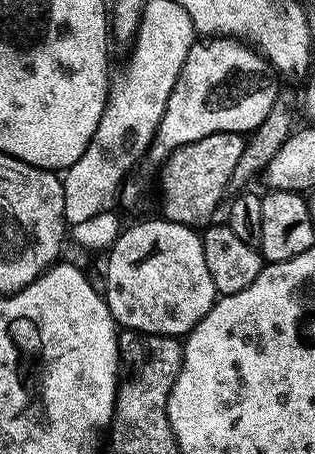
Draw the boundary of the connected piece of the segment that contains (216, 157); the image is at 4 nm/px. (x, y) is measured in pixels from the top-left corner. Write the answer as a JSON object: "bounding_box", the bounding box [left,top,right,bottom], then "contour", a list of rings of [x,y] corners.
{"bounding_box":[160,131,246,229],"contour":[[[221,131],[200,137],[200,141],[192,141],[173,151],[160,167],[161,218],[195,229],[211,226],[215,222],[214,214],[222,203],[222,194],[227,194],[230,186],[232,169],[236,169],[236,161],[240,161],[240,153],[244,153],[245,145],[246,139],[239,132]]]}

